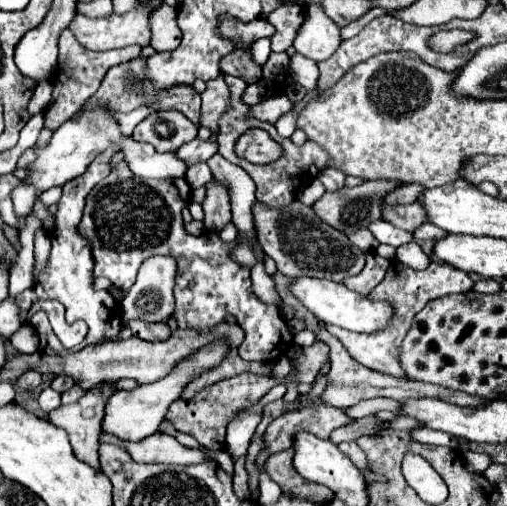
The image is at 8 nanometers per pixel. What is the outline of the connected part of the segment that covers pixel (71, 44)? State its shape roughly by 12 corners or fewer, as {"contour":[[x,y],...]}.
{"contour":[[59,37],[59,75],[44,125],[55,131],[141,45],[89,51]]}

